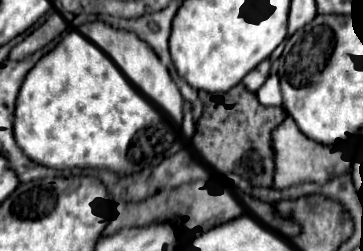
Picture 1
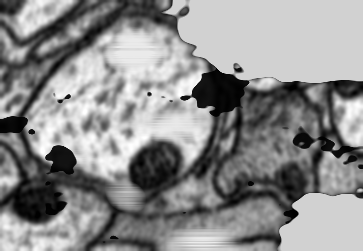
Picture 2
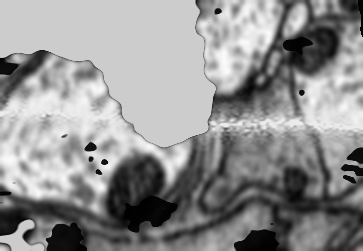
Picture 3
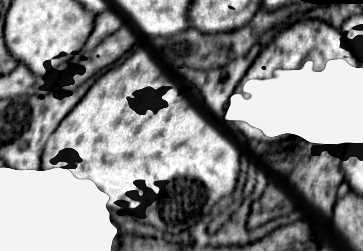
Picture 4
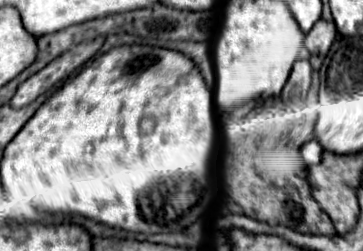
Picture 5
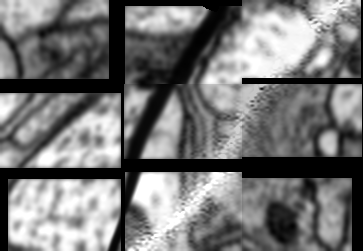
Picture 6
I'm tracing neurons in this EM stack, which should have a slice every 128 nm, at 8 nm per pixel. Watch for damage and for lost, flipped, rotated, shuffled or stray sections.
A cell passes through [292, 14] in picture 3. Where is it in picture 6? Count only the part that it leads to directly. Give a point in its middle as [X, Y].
[349, 34]

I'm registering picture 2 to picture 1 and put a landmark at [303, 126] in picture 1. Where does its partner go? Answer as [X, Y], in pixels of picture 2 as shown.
[343, 132]

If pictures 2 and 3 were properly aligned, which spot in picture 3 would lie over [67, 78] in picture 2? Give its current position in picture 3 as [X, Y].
[28, 94]

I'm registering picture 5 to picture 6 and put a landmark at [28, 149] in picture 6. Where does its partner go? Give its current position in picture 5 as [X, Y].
[20, 122]

